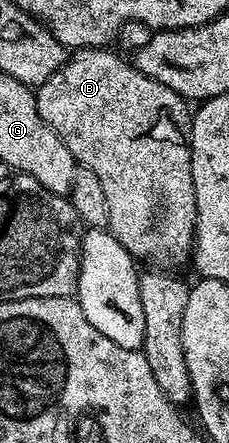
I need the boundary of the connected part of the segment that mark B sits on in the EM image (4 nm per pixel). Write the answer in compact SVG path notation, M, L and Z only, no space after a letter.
M105 47L101 48L80 48L77 49L67 59L64 66L60 66L60 70L56 70L52 74L52 78L48 78L43 84L37 85L36 95L38 98L38 113L42 121L51 128L58 137L64 142L64 146L68 146L68 150L75 158L75 161L83 168L90 168L92 174L96 174L96 178L100 178L100 186L104 190L104 199L108 201L108 222L106 228L120 242L120 246L124 246L124 250L128 250L128 254L134 257L135 261L146 263L146 266L169 266L174 270L182 270L182 268L191 263L192 253L194 251L194 231L196 230L196 222L198 221L198 207L196 206L196 190L192 186L192 162L190 161L190 121L192 112L187 101L176 95L172 90L168 90L168 86L164 86L160 82L156 82L152 78L148 78L133 63L121 60L123 57L117 51L106 52Z

